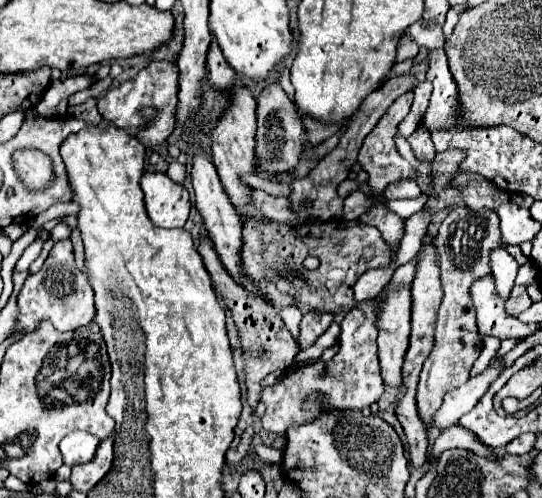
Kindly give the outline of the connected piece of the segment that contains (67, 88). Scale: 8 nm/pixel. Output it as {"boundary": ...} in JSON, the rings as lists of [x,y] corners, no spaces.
{"boundary":[[[88,74],[66,78],[66,80],[54,80],[48,86],[48,90],[42,96],[42,100],[38,102],[38,106],[36,106],[38,114],[44,116],[44,118],[58,118],[60,114],[66,114],[66,110],[68,110],[68,96],[90,88],[96,82],[98,82],[98,78],[96,76],[88,76]]]}

